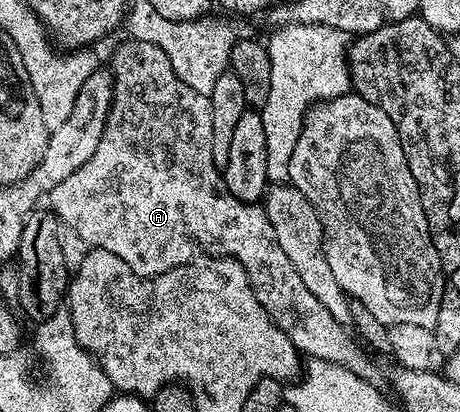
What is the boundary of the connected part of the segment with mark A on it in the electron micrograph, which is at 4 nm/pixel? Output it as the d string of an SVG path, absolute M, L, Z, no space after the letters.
M130 38L124 41L109 65L114 88L101 140L93 156L80 169L53 186L49 193L50 211L66 227L77 230L88 246L117 254L117 258L121 258L125 266L138 276L160 276L177 266L190 264L196 259L198 248L203 251L200 253L215 258L230 256L241 262L251 280L251 287L255 289L256 298L304 357L340 364L358 376L367 376L367 360L359 353L360 345L353 339L348 325L339 324L337 318L317 302L305 282L301 282L297 270L293 270L293 262L289 262L285 250L281 250L277 243L277 234L273 234L266 207L246 204L229 194L220 165L213 158L211 97L197 94L197 90L183 80L176 61L167 55L166 48Z

